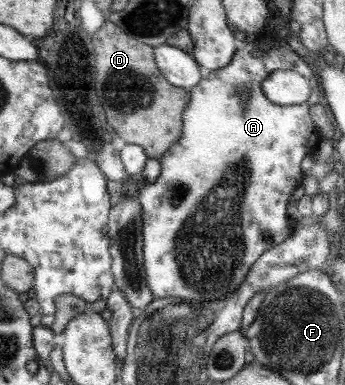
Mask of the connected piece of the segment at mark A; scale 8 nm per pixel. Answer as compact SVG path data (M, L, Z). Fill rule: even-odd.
M244 43L238 49L232 64L227 65L223 69L204 72L203 80L196 88L192 88L189 92L191 93L191 100L183 114L183 135L176 144L158 159L162 167L160 177L154 183L147 184L141 189L137 198L141 202L141 209L143 210L141 229L144 239L144 267L147 275L147 285L149 285L149 289L151 289L151 293L153 293L155 298L177 297L185 299L185 301L217 301L227 299L229 295L233 295L240 288L240 285L244 283L245 277L248 275L252 265L268 249L287 240L293 231L291 229L291 221L287 217L287 203L289 203L291 193L303 181L303 173L301 173L303 157L307 157L310 154L313 155L320 143L317 129L315 129L315 125L313 125L313 121L309 117L309 107L321 101L321 89L319 89L315 73L307 67L307 63L297 53L293 53L289 49L283 49L283 47L266 47L266 51L262 53L262 51L256 51L250 43ZM278 70L298 72L309 83L311 94L309 94L306 103L287 107L274 105L268 101L265 93L263 93L261 84L273 71Z

